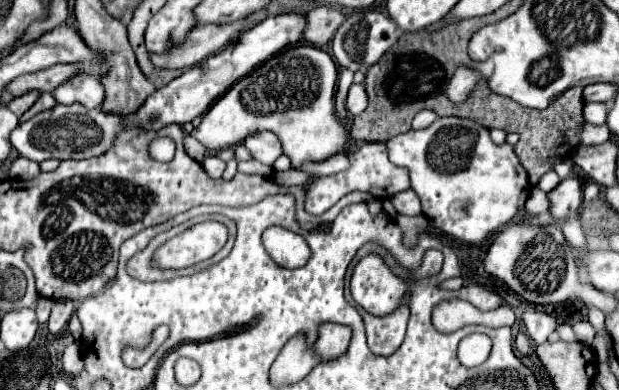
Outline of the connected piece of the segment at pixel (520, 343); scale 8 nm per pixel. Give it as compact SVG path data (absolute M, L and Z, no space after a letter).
M523 333L517 335L517 339L515 339L515 349L517 349L521 355L535 355L535 349L533 349L533 345L531 345L531 339L529 339L527 335L523 335Z

